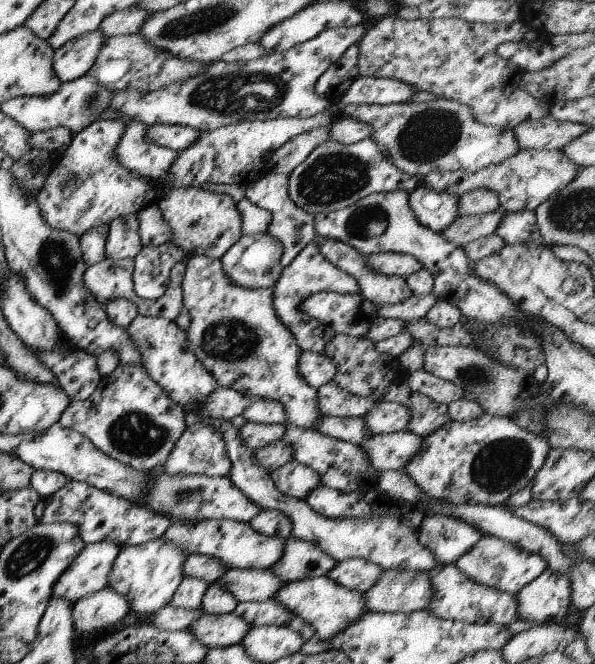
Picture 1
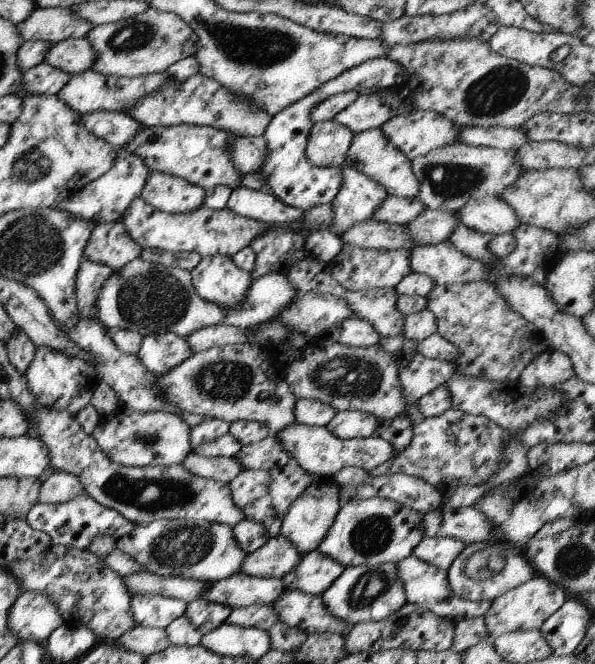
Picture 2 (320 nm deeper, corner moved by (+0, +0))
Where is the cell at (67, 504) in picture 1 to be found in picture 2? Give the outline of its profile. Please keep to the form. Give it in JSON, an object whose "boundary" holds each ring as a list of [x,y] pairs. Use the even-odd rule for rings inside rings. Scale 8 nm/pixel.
{"boundary":[[[85,494],[73,496],[63,504],[35,503],[24,517],[29,525],[36,531],[44,532],[50,538],[50,545],[85,550],[91,541],[98,535],[110,536],[119,540],[121,536],[129,534],[133,528],[132,522],[125,520],[121,514],[110,508],[103,508],[92,498]]]}

